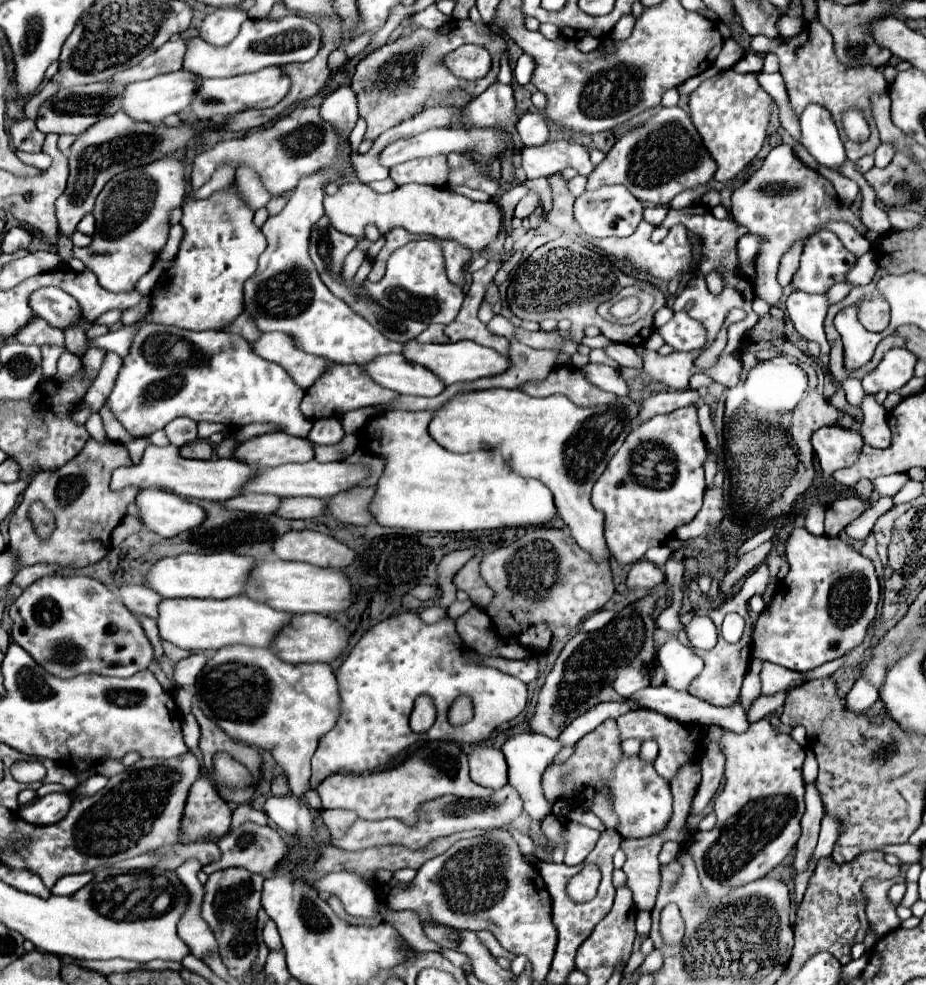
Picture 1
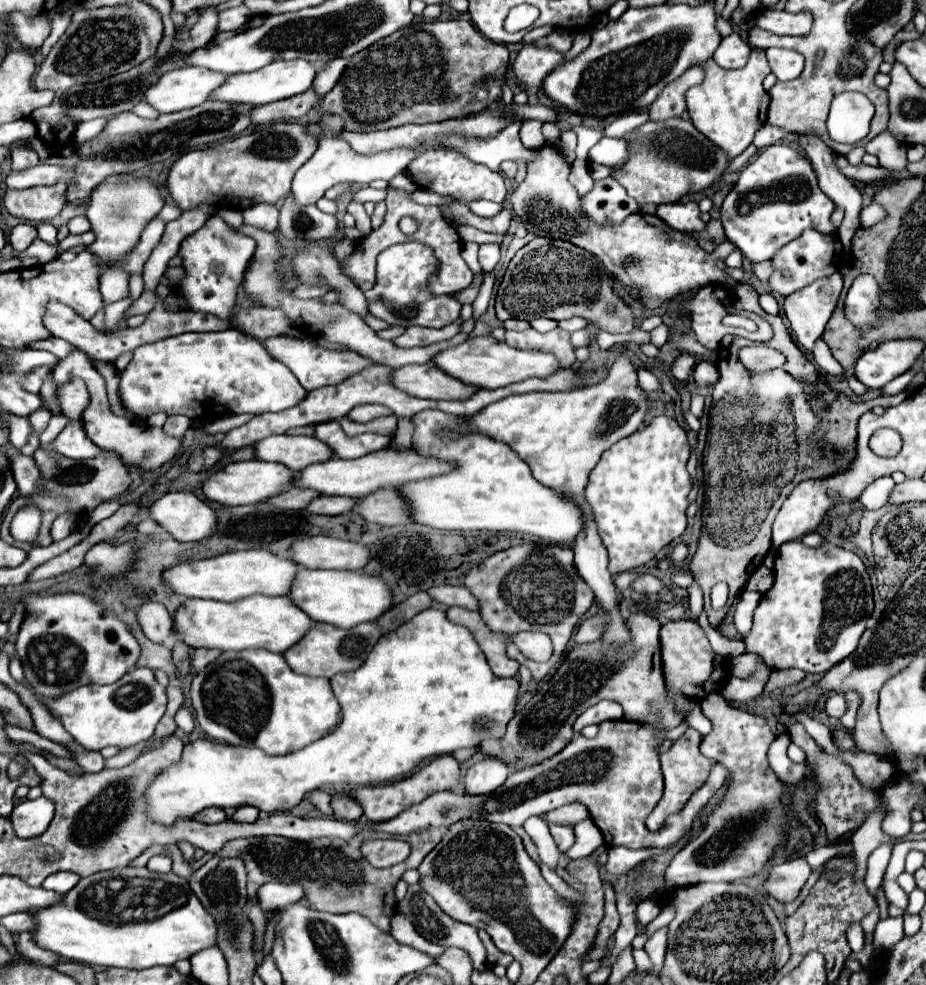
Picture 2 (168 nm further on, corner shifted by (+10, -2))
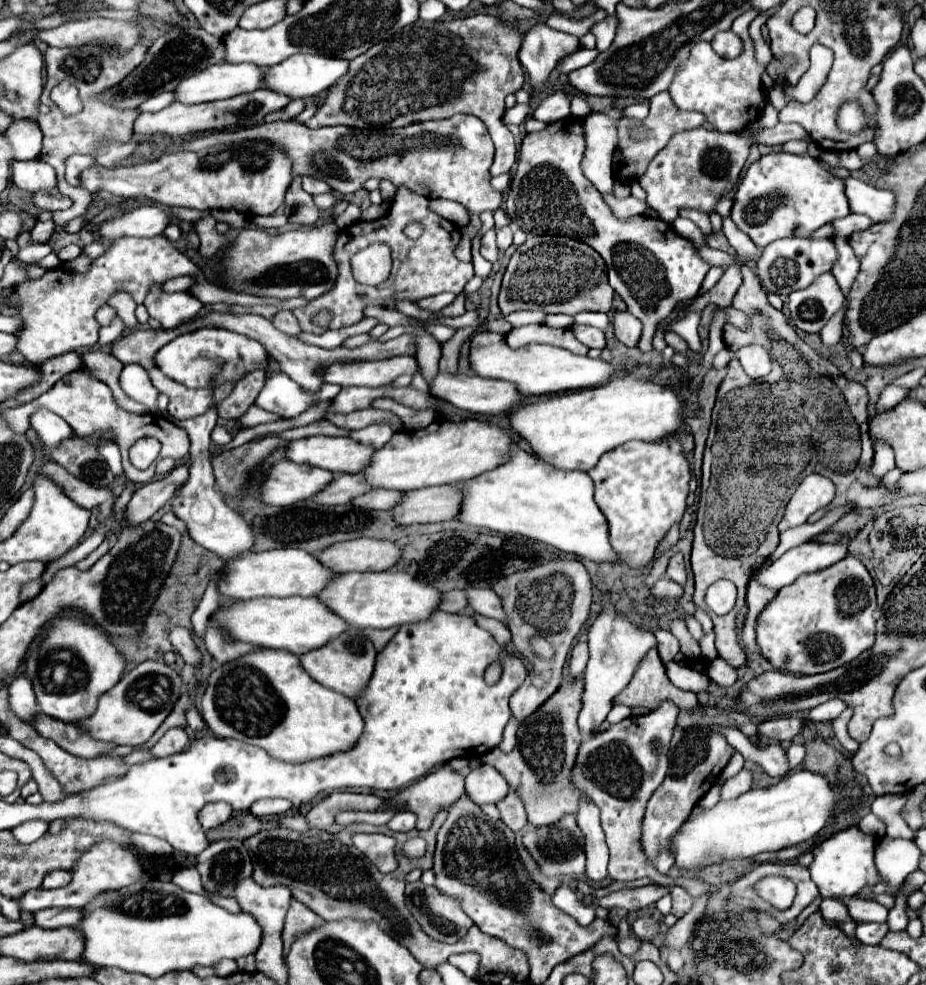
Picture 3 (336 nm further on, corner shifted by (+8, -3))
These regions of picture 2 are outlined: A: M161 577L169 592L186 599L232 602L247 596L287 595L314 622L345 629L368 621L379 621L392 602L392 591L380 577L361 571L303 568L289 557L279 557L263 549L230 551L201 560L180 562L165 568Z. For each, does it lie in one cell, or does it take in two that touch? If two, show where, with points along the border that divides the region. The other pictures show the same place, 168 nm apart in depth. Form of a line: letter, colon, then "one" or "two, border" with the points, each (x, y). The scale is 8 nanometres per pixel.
A: two, border (299, 567), (293, 581), (287, 595)

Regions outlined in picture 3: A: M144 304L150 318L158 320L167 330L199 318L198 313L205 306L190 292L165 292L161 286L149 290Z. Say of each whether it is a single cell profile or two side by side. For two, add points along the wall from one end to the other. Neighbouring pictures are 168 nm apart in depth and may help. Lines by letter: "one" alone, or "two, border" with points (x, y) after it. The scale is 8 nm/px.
A: one

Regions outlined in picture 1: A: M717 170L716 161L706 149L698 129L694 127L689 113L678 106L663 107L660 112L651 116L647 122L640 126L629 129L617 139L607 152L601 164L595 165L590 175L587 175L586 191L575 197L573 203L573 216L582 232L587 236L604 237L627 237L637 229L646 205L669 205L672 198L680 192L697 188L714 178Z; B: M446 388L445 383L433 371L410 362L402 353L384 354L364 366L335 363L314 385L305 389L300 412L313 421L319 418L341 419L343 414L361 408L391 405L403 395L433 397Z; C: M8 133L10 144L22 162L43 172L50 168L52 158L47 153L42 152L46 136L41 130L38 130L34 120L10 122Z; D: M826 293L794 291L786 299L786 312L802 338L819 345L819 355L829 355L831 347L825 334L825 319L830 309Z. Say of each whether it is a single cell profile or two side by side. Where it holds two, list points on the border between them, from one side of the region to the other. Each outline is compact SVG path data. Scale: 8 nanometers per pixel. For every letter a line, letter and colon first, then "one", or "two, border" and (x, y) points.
A: two, border (586, 189), (605, 183), (621, 183), (646, 204)
B: two, border (364, 366), (365, 370), (375, 381), (396, 390), (402, 395)
C: two, border (15, 151), (21, 149), (27, 152), (41, 152)
D: one

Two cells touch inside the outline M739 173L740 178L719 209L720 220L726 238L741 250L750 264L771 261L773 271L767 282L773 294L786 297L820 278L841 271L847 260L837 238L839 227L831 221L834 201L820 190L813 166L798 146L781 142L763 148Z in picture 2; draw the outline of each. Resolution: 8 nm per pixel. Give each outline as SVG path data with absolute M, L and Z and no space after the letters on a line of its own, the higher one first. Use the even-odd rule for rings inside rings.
M781 142L761 149L739 173L740 178L724 198L719 216L726 238L737 250L741 250L750 264L772 261L772 257L784 245L798 238L807 229L817 230L821 234L838 235L839 227L831 221L831 214L835 209L834 201L820 190L810 160L795 144Z
M807 229L772 257L773 271L767 282L773 294L786 297L820 278L841 271L846 262L845 253L837 235L821 234L817 230Z

